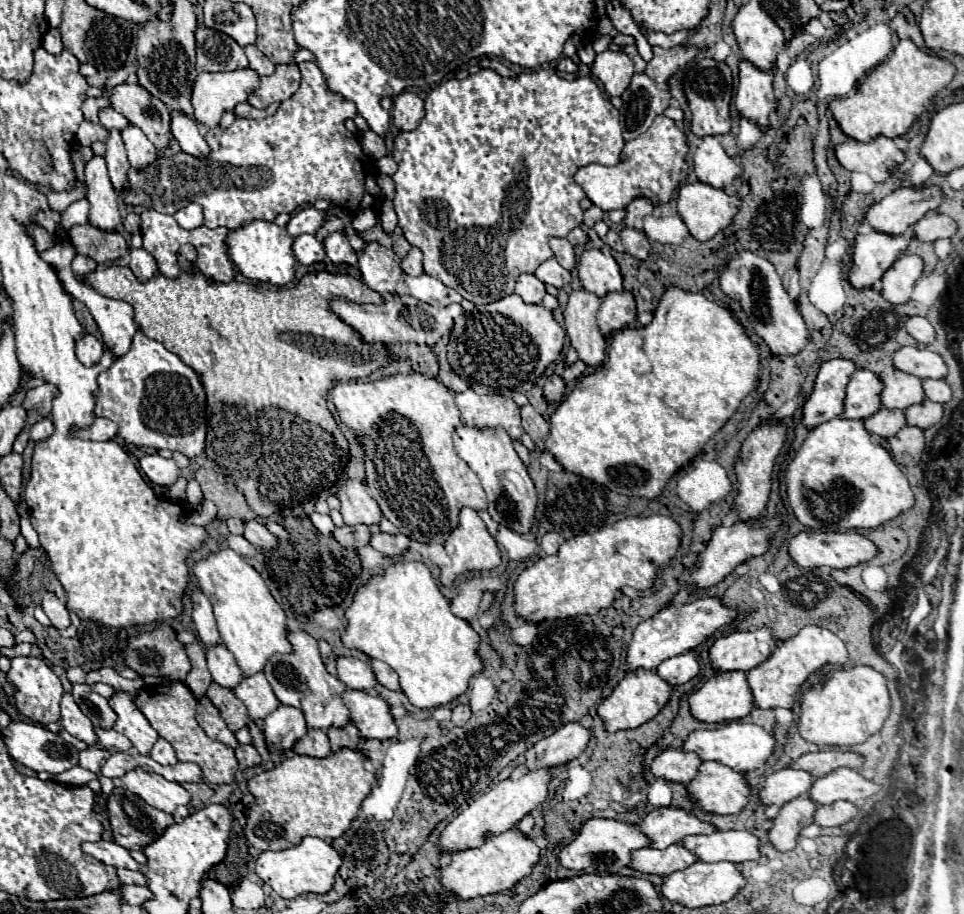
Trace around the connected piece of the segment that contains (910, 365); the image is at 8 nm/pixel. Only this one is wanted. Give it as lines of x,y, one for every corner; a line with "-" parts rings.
903,346
895,352
893,364
897,370
909,372
919,378
945,378
947,376
947,364
945,360
931,350
915,348
915,346

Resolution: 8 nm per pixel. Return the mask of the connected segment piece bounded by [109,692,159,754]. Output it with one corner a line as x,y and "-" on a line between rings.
117,692
109,702
119,716
113,728
123,736
127,736
139,754
149,754
159,734
149,724
149,720
141,714
141,710
135,706
133,698
125,692

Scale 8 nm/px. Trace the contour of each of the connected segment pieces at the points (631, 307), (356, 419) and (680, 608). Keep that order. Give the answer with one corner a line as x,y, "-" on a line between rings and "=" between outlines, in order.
611,292
603,298
603,304
597,314
597,324
603,336
611,336
613,332
635,322
635,300
629,292
=
397,374
397,376
389,376
389,378
383,378
383,380
375,380
375,382
355,382
355,380
351,380
351,382
339,382
339,384
331,390
331,394
333,394
333,402
335,402
335,408
337,408
339,416
341,416
341,420
345,422
345,426
347,426
349,430
355,430
355,432
357,432
357,436
359,436
363,448
365,448
367,492
369,492
369,494
375,498
375,502
379,504
383,516
385,516
391,524
395,524
401,534
405,534
405,536
411,538
411,540
423,542
423,544
431,544
431,542
443,544
443,542
449,538
449,534
457,528
457,524
459,524
459,518
457,518
457,516
459,516
459,510
461,510
461,508
465,508
465,506
469,506
469,508
473,508
473,510
485,510
485,508
487,508
487,494
485,494
485,490
483,490
483,486
481,486
477,474
453,452
453,432
455,432
455,428
461,424
461,418
459,418
459,410
457,410
457,406
455,406
455,402
453,402
455,394
449,392
437,378
425,378
423,374
413,374
413,376
=
707,596
707,598
697,598
689,604
669,604
661,608
655,616
643,620
629,644
629,666
633,668
657,668
667,658
679,656
681,652
689,648
697,648
705,638
709,638
717,628
733,622
737,616
737,610
725,606
721,598
717,596

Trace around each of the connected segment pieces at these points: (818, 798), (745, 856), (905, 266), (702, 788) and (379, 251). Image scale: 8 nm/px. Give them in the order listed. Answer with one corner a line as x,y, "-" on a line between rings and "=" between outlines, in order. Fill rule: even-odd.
837,768
835,772
817,778
813,782
813,788
809,790
809,798
815,800
817,804
833,804
837,800
857,802
857,800
871,798
881,788
883,788
881,784
863,778
853,768
=
727,830
727,832
713,832
709,836
699,834
699,836
687,836
683,840
683,846
689,848
691,852
697,854
699,860
703,862
747,862
747,860
759,860
759,838
753,836
751,832
737,832
737,830
=
903,254
881,278
881,294
891,304
905,304
911,298
917,278
923,274
923,258
917,254
=
703,762
687,790
699,808
713,814
741,814
751,794
745,776
721,762
=
377,242
367,244
359,254
359,270
363,274
363,282
379,294
395,294
397,284
405,278
401,258

